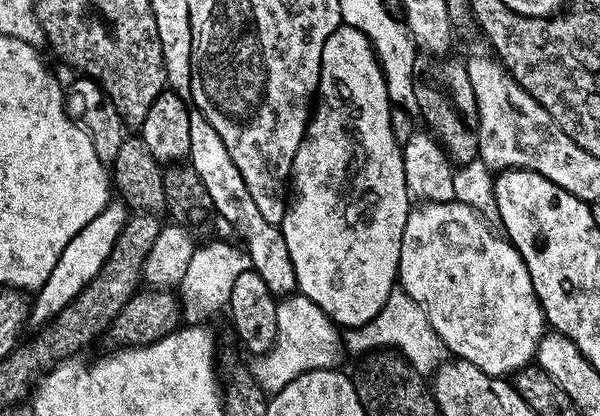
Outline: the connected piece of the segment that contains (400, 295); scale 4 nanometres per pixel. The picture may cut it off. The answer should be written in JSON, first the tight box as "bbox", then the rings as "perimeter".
{"bbox":[342,290,446,374],"perimeter":[[[393,290],[373,320],[357,328],[347,329],[342,339],[344,351],[349,357],[364,358],[377,350],[395,350],[421,374],[435,372],[446,360],[444,343],[430,326],[422,306],[418,306],[418,302],[410,299],[403,290]]]}

